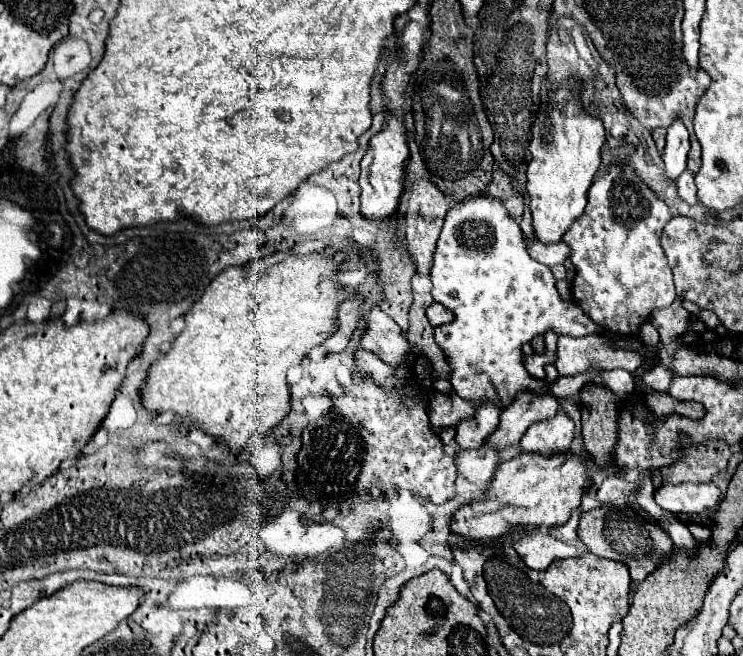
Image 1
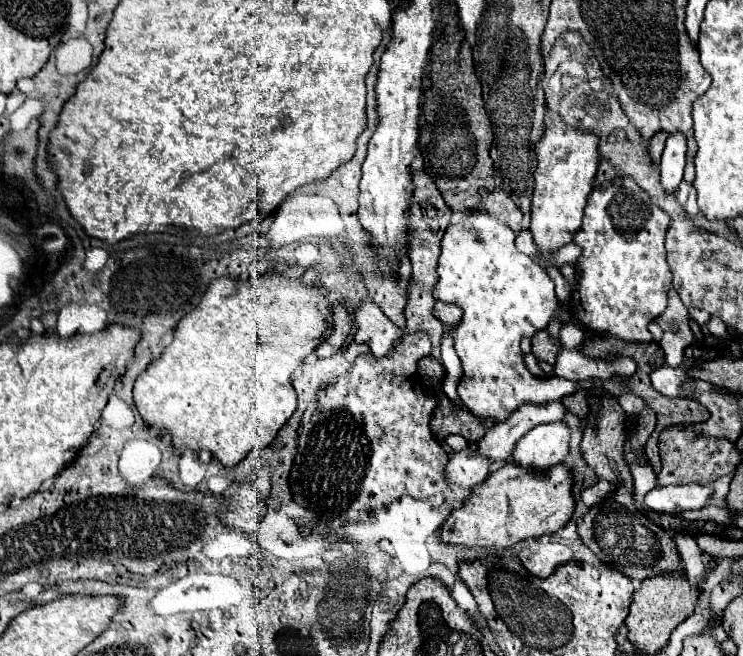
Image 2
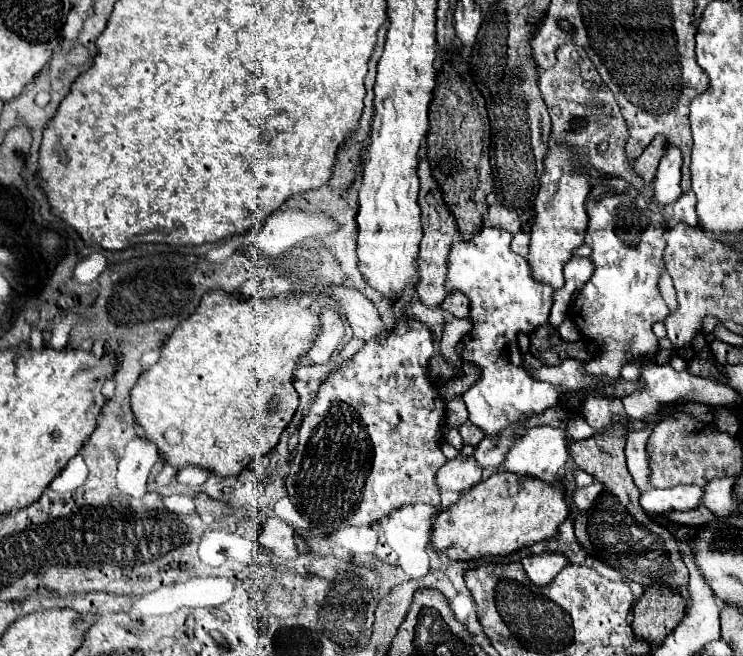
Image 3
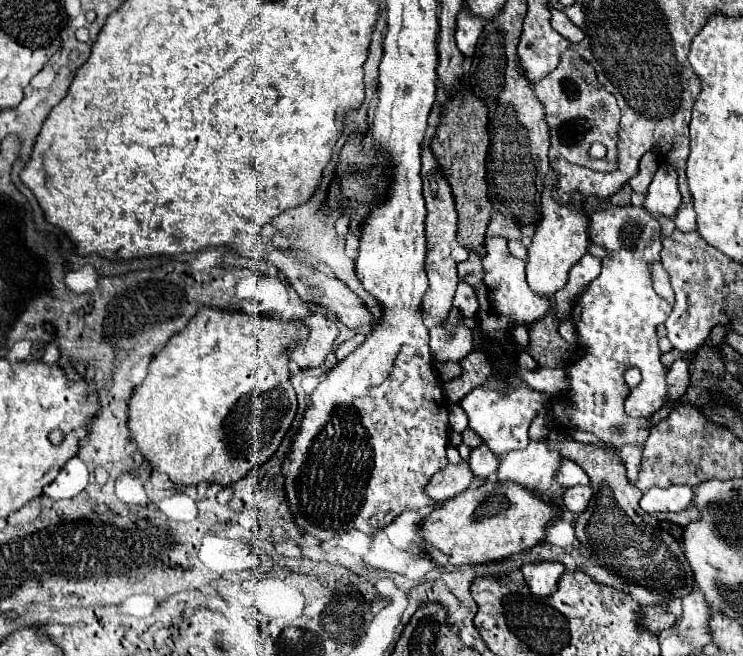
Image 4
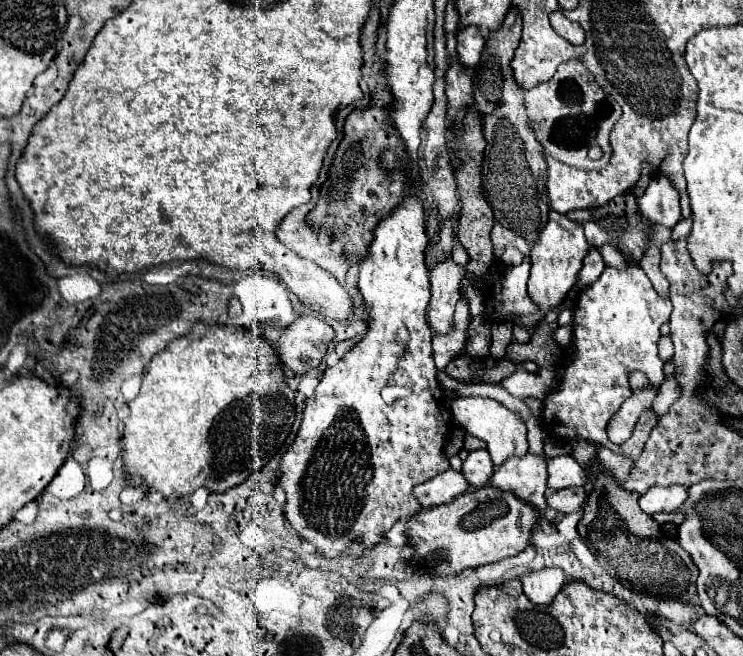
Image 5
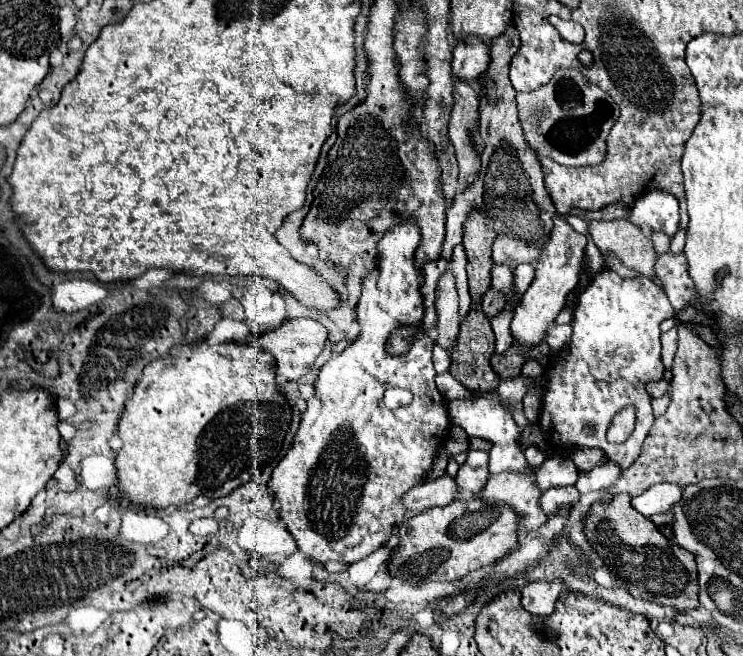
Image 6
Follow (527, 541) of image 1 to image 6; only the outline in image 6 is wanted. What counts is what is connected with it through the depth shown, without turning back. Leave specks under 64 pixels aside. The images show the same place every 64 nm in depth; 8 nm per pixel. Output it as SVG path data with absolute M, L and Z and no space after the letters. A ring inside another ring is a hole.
M560 580L526 584L522 590L522 606L526 606L526 612L530 612L530 616L550 616L550 612L554 612L556 608L560 590Z

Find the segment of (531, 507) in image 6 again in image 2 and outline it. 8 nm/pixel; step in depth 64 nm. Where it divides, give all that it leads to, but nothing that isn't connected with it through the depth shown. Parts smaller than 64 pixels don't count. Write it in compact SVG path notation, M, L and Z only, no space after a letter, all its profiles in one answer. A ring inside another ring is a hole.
M566 422L540 424L518 440L512 458L508 462L520 464L522 468L546 472L548 468L562 464L566 460L568 440L570 428L566 426Z

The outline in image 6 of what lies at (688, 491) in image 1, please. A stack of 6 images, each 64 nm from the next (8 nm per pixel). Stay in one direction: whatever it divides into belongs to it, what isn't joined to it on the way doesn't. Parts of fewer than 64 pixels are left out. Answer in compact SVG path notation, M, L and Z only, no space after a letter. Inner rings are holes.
M662 482L662 484L656 484L656 486L648 488L640 496L632 498L630 504L642 516L652 516L652 514L668 512L672 508L672 504L680 500L680 496L682 496L682 488L680 486Z

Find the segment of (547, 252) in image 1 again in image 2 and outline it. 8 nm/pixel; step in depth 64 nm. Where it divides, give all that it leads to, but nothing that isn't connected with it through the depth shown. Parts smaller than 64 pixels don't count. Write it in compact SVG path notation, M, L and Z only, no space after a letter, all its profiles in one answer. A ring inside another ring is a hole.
M528 230L518 232L518 236L516 236L516 248L518 248L520 252L528 254L530 258L536 258L536 254L538 254L536 244L534 244L534 240L532 240L532 236L530 236L530 232L528 232ZM566 244L562 246L556 254L546 256L546 260L550 260L554 266L562 266L562 264L574 264L578 260L578 256L582 254L582 248L576 244Z

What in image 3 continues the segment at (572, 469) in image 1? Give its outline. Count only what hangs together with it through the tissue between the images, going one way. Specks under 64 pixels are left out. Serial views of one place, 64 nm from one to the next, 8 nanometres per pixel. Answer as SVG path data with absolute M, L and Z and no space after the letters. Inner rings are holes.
M496 472L468 492L462 492L452 506L438 512L432 522L432 546L436 554L462 562L508 556L552 538L566 516L568 508L560 480L546 484L536 478Z

